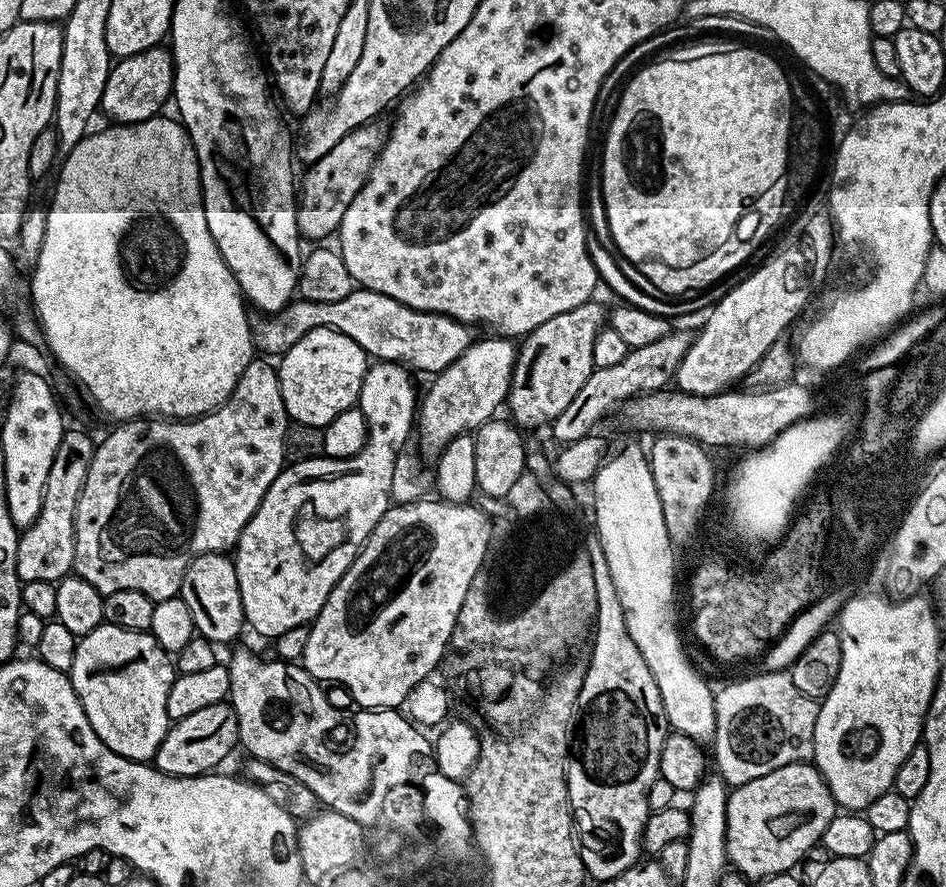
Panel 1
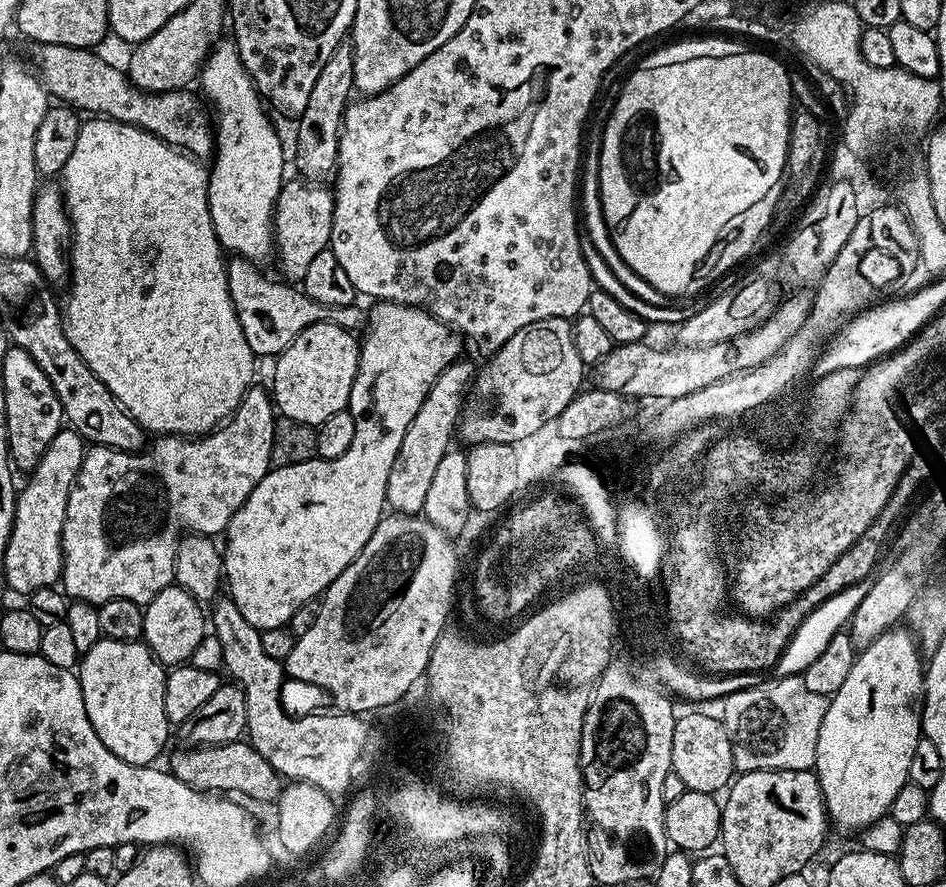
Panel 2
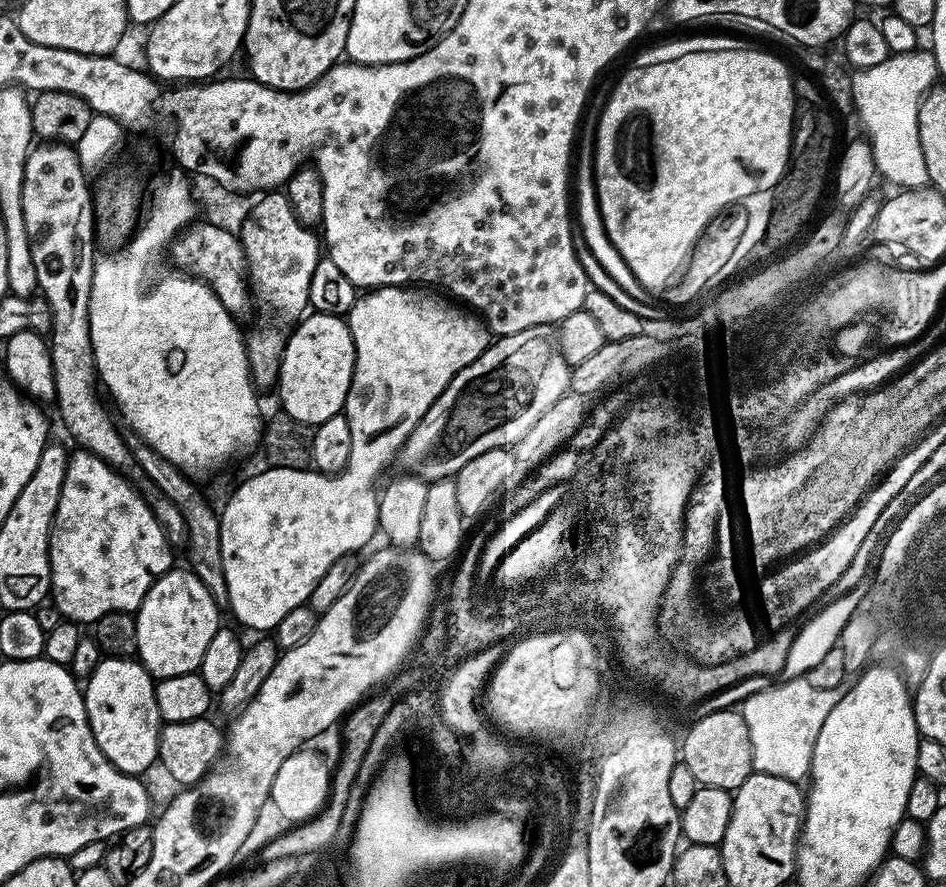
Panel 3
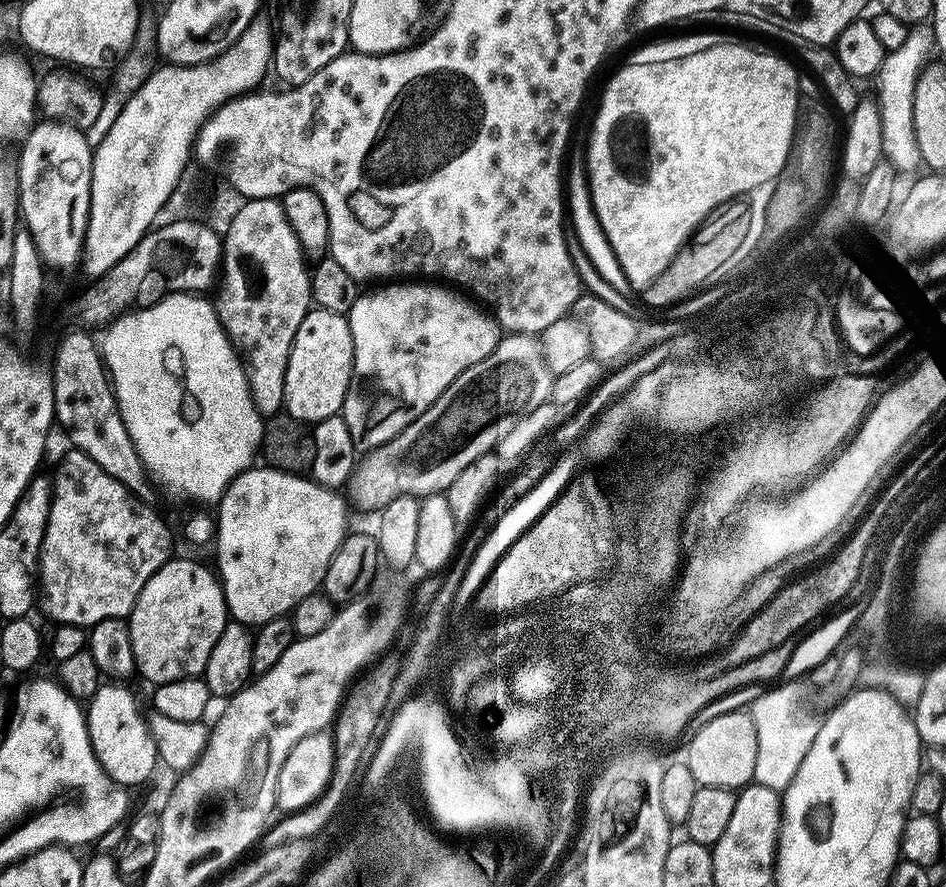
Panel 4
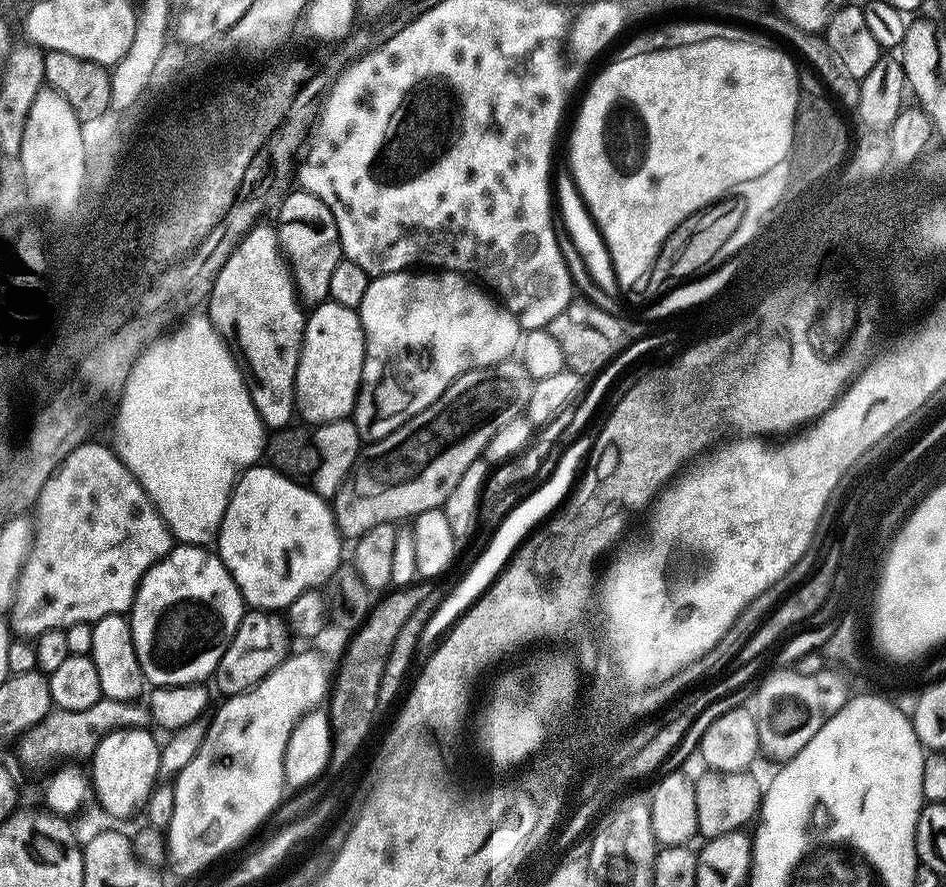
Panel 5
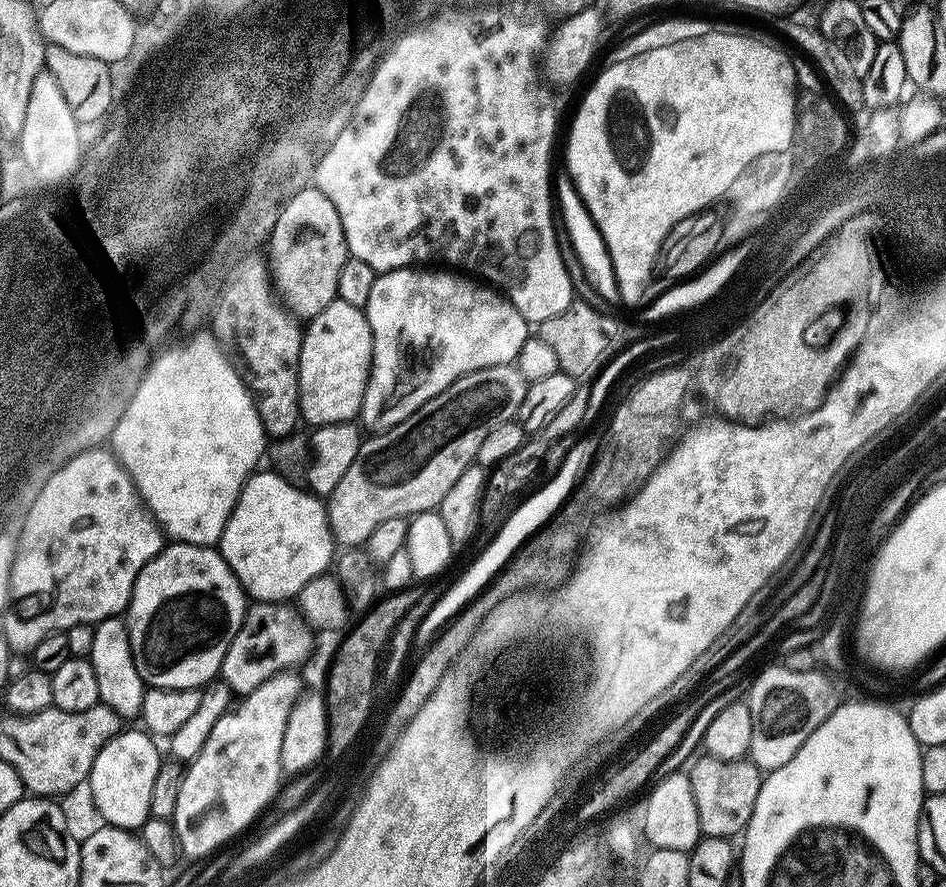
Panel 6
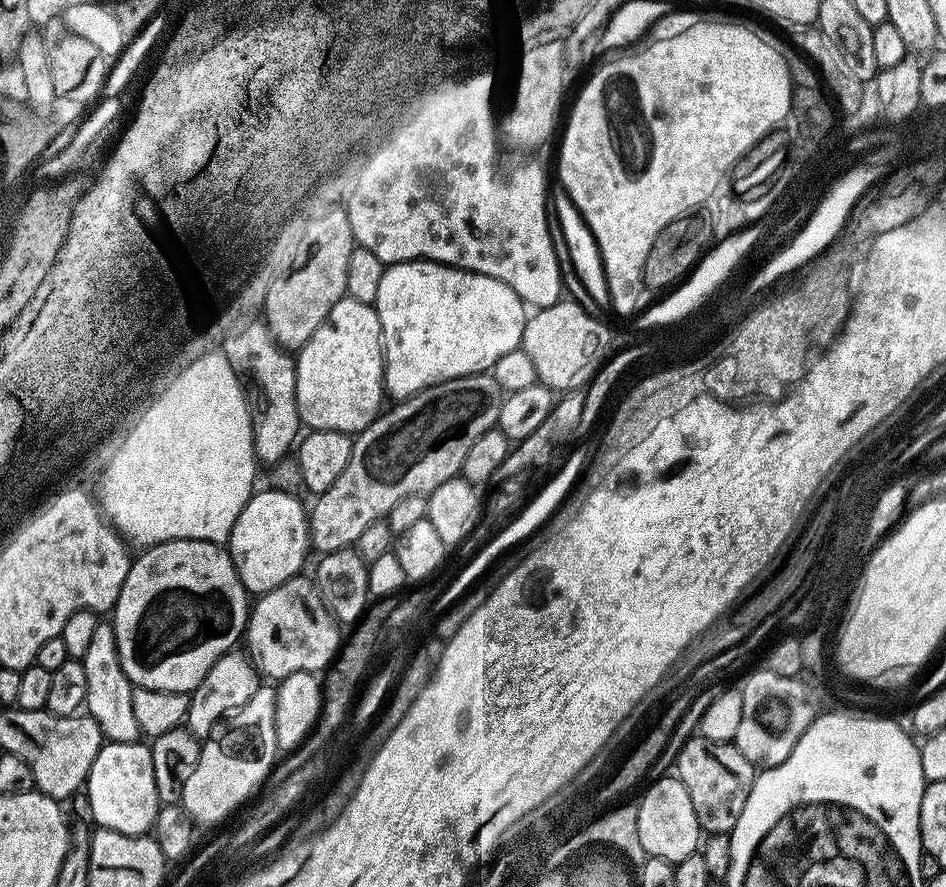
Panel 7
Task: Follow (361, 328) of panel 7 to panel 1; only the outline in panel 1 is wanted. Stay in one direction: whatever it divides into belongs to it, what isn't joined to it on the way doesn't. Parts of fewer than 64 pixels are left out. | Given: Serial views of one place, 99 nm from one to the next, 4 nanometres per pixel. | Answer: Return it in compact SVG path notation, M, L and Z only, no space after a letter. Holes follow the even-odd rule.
M319 328L310 330L278 360L282 402L286 406L289 421L315 428L323 428L342 410L353 407L359 401L364 376L370 367L370 357L354 342L338 330Z

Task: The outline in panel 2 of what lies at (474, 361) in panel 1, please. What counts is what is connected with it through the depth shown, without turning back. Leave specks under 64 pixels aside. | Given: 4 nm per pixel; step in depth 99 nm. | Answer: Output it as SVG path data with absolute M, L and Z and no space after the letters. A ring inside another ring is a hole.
M461 358L455 364L451 364L430 386L418 414L414 414L414 422L406 430L406 438L402 438L402 446L398 446L398 458L394 458L394 466L390 466L390 478L386 478L386 504L393 513L405 516L414 516L424 511L426 493L430 490L430 481L434 478L434 470L438 470L438 462L450 450L448 444L458 432L458 425L462 420L462 413L466 403L466 397L474 383L474 367L467 358Z

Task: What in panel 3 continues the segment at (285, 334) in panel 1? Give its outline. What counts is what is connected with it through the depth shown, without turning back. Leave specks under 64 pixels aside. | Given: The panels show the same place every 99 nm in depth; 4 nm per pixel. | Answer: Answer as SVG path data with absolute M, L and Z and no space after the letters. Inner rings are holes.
M196 222L187 230L180 233L179 244L184 246L198 246L194 250L192 262L184 266L187 275L196 277L211 286L218 302L226 306L226 310L233 318L241 318L254 308L254 301L248 282L248 259L239 235L221 227L212 226L207 222Z

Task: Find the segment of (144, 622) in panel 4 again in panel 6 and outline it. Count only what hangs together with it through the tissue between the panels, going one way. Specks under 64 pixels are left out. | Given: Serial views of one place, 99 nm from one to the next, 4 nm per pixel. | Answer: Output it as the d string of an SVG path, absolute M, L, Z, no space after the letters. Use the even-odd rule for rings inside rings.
M172 542L136 576L126 623L134 666L148 688L200 688L217 679L246 611L246 593L215 547Z

